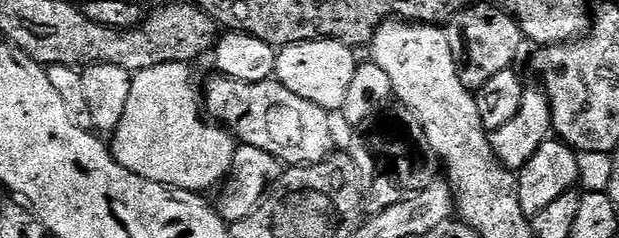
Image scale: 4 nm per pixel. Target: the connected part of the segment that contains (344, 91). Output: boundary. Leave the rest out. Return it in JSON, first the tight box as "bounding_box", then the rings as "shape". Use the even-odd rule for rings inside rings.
{"bounding_box":[274,40,357,113],"shape":[[[336,40],[287,44],[278,49],[274,79],[279,80],[281,86],[293,90],[293,94],[298,94],[300,98],[306,98],[329,113],[338,113],[345,106],[345,97],[349,95],[349,85],[353,83],[357,67],[357,59],[351,52],[354,52],[352,45]]]}

